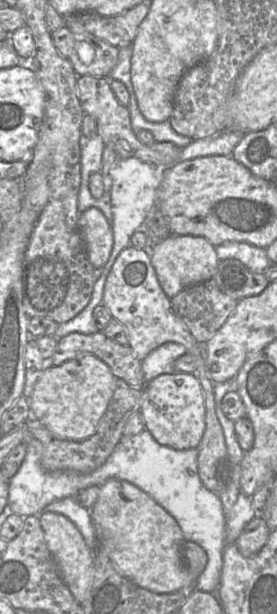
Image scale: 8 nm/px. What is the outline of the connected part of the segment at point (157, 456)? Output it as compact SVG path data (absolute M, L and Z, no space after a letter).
M146 429L132 437L123 436L102 466L85 476L79 475L78 491L89 486L101 486L111 478L128 481L149 494L175 518L185 540L203 547L208 561L197 580L197 590L216 593L226 544L235 543L246 524L255 517L251 497L241 492L227 521L220 497L201 482L198 450L175 450L163 446Z

